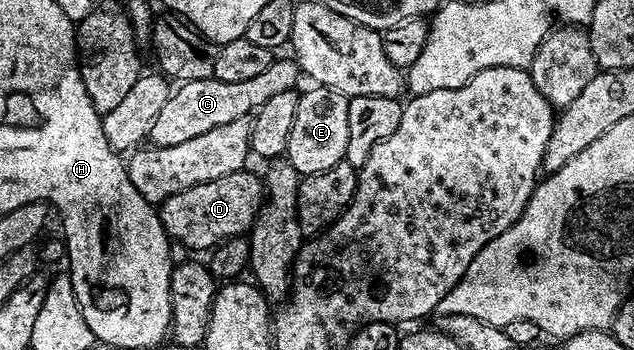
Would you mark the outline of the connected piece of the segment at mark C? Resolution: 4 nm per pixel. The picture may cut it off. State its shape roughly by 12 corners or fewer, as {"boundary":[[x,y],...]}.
{"boundary":[[299,65],[255,79],[210,76],[173,88],[147,140],[174,147],[255,114],[296,89]]}

